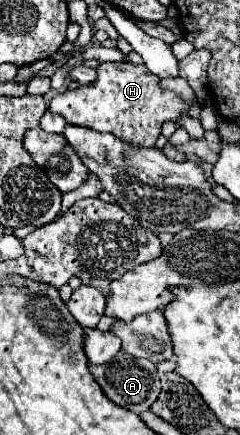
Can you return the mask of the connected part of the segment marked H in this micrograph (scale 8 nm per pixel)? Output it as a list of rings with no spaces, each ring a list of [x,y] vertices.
[[[126,61],[102,63],[100,75],[94,83],[58,93],[48,103],[48,109],[62,115],[72,125],[116,133],[140,147],[152,147],[160,135],[162,123],[176,121],[180,113],[188,111],[188,103],[184,103],[176,93],[162,89],[158,85],[158,77],[148,73],[144,65]]]

